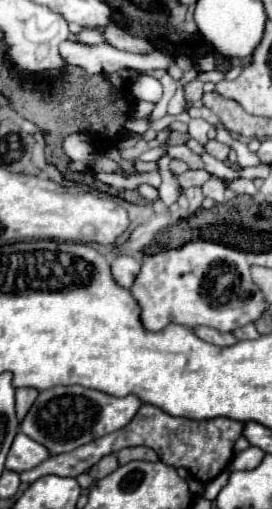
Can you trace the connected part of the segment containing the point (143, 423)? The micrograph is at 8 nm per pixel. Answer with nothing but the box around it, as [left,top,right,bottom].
[20,404,244,484]

